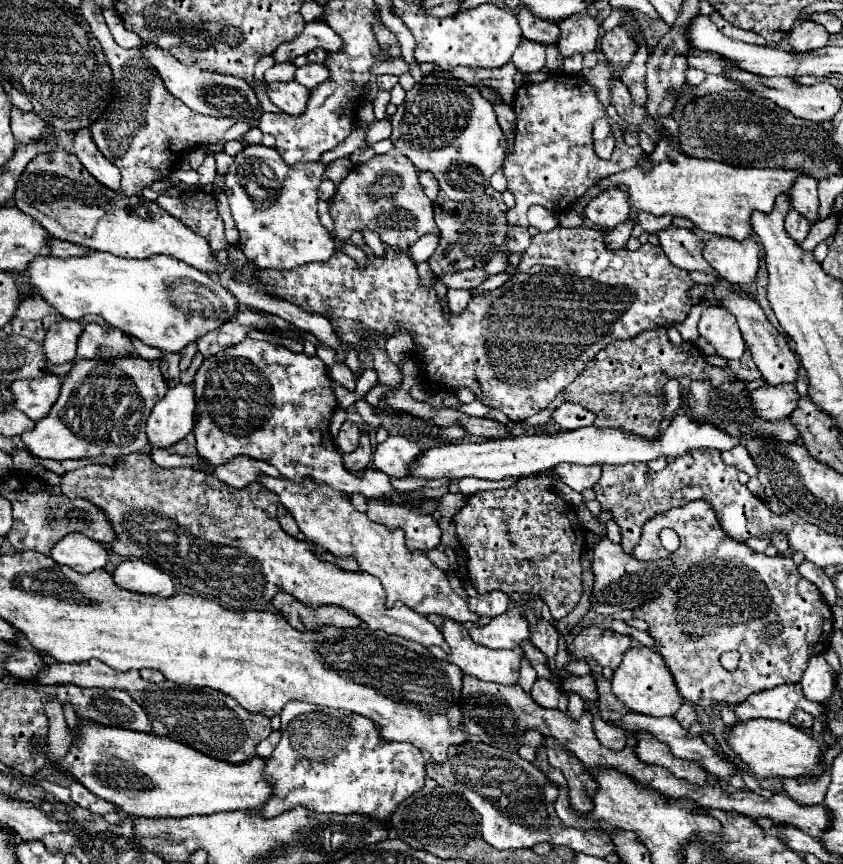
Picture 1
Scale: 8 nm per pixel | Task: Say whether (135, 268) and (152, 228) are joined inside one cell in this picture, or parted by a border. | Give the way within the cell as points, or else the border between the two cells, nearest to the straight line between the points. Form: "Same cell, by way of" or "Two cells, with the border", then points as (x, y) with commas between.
Two cells, with the border (91, 251), (103, 251), (120, 257), (134, 259), (147, 259), (156, 255), (165, 255), (184, 261), (185, 264), (192, 265), (195, 268)

